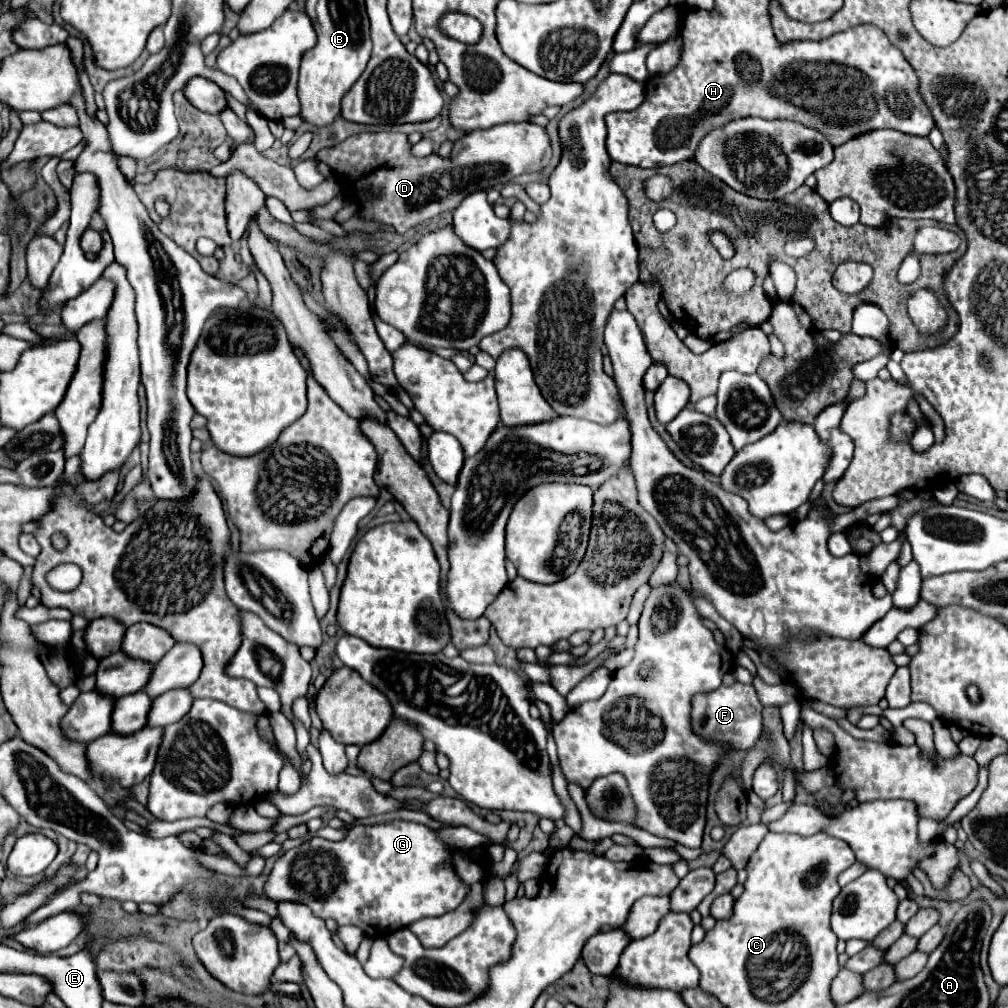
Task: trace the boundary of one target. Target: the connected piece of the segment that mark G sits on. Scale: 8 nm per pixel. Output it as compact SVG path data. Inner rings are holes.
M395 820L375 826L353 826L341 842L313 838L299 848L285 852L275 862L273 872L265 884L265 892L275 902L300 901L309 906L316 916L322 919L333 918L337 926L353 924L359 926L370 939L383 938L399 928L409 926L415 920L451 912L465 900L469 886L459 880L451 860L451 846L445 844L435 830L423 824Z

